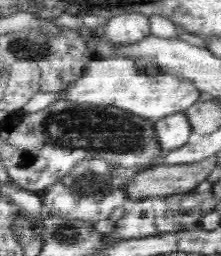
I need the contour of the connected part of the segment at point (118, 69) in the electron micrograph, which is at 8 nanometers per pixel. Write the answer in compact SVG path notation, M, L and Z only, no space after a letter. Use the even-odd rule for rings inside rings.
M131 57L93 58L80 78L66 87L62 102L73 105L116 106L126 113L157 121L172 114L185 112L190 106L199 102L201 92L196 85L184 78L160 72L157 76L139 72Z

